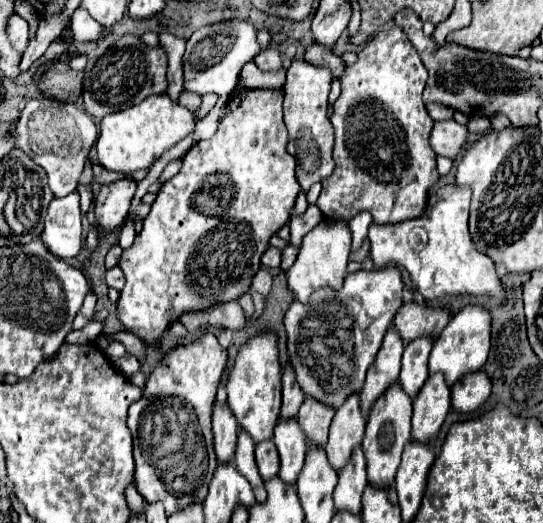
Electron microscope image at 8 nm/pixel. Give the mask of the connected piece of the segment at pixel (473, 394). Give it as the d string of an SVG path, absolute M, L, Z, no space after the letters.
M482 370L468 372L468 376L464 376L464 380L460 380L460 384L456 384L456 388L452 388L452 406L458 412L468 414L468 412L480 408L488 396L490 396L488 376Z

